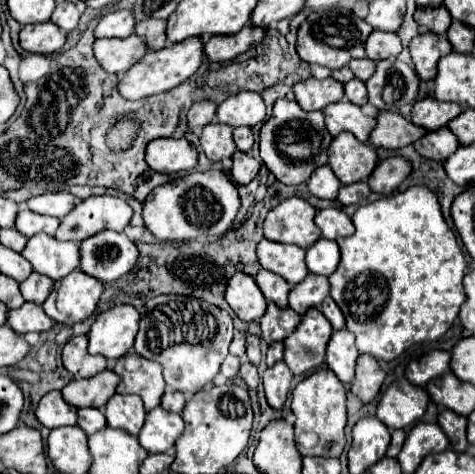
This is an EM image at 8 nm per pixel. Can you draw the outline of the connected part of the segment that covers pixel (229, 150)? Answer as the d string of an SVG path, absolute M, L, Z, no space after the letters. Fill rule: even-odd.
M211 122L203 128L201 148L209 160L219 162L221 158L233 156L233 152L237 148L235 148L231 132L233 132L233 128L229 128L227 124L217 124L217 122Z

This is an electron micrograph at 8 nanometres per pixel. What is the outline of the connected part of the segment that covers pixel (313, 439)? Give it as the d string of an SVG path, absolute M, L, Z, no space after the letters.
M329 368L313 372L309 378L295 386L291 410L295 414L295 442L301 456L341 456L345 446L343 428L347 422L345 400L347 390Z

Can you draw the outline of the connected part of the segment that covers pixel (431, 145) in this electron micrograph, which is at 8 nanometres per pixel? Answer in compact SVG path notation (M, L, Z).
M439 128L437 132L427 132L413 146L421 156L435 162L445 162L459 148L459 140L453 132L449 132L449 128Z

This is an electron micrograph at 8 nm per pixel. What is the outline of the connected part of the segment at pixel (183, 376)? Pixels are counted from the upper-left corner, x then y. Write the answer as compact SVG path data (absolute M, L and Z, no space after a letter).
M163 294L145 304L145 314L135 338L135 352L147 360L155 360L165 370L165 382L179 392L203 390L219 372L233 338L231 316L199 298Z

